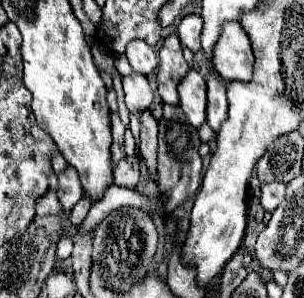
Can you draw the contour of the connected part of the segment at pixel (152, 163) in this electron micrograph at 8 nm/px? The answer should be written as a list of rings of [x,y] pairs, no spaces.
[[[143,110],[141,116],[141,142],[139,142],[143,160],[147,164],[149,178],[157,182],[157,120],[149,110]]]

